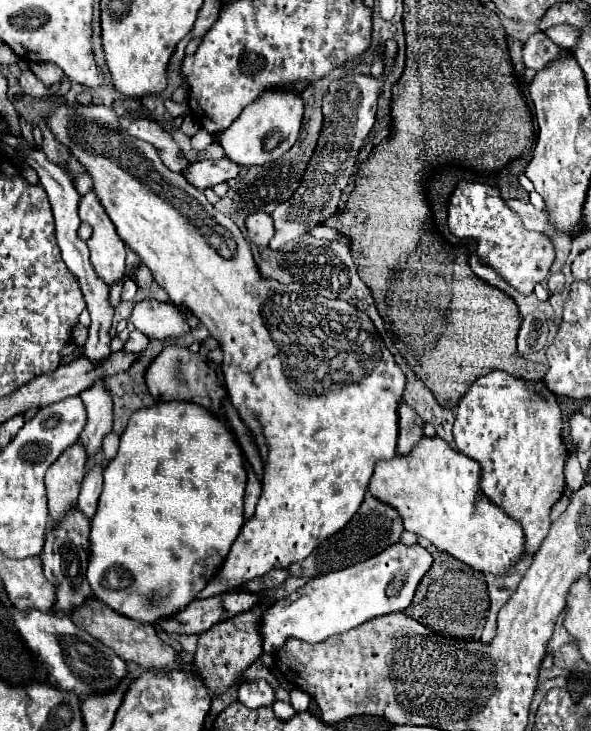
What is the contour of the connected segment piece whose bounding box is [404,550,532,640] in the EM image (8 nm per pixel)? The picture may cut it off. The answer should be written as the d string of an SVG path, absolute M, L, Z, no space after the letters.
M438 550L438 552L434 552L434 564L432 564L430 572L418 584L414 602L404 612L408 616L412 616L414 620L422 622L426 628L430 628L442 636L452 636L452 638L460 638L460 640L462 638L464 640L480 640L482 614L486 614L486 610L490 610L490 606L494 606L494 616L496 616L498 610L508 602L508 598L512 596L514 590L510 590L510 594L506 594L506 598L502 598L502 602L498 602L498 598L494 598L494 594L498 594L498 590L506 590L506 586L518 586L518 582L522 580L522 576L530 564L532 564L532 558L524 558L516 566L516 570L512 570L508 576L494 576L488 572L474 572L470 566L466 566L460 560L452 558L450 554Z

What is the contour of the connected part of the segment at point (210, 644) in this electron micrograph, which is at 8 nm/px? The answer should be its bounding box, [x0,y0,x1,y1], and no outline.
[194,606,266,696]

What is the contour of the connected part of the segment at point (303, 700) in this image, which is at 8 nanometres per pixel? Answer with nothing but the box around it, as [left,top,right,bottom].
[290,688,310,712]

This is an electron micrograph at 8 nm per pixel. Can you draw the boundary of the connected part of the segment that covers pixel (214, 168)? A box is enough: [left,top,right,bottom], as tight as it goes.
[182,158,238,190]

